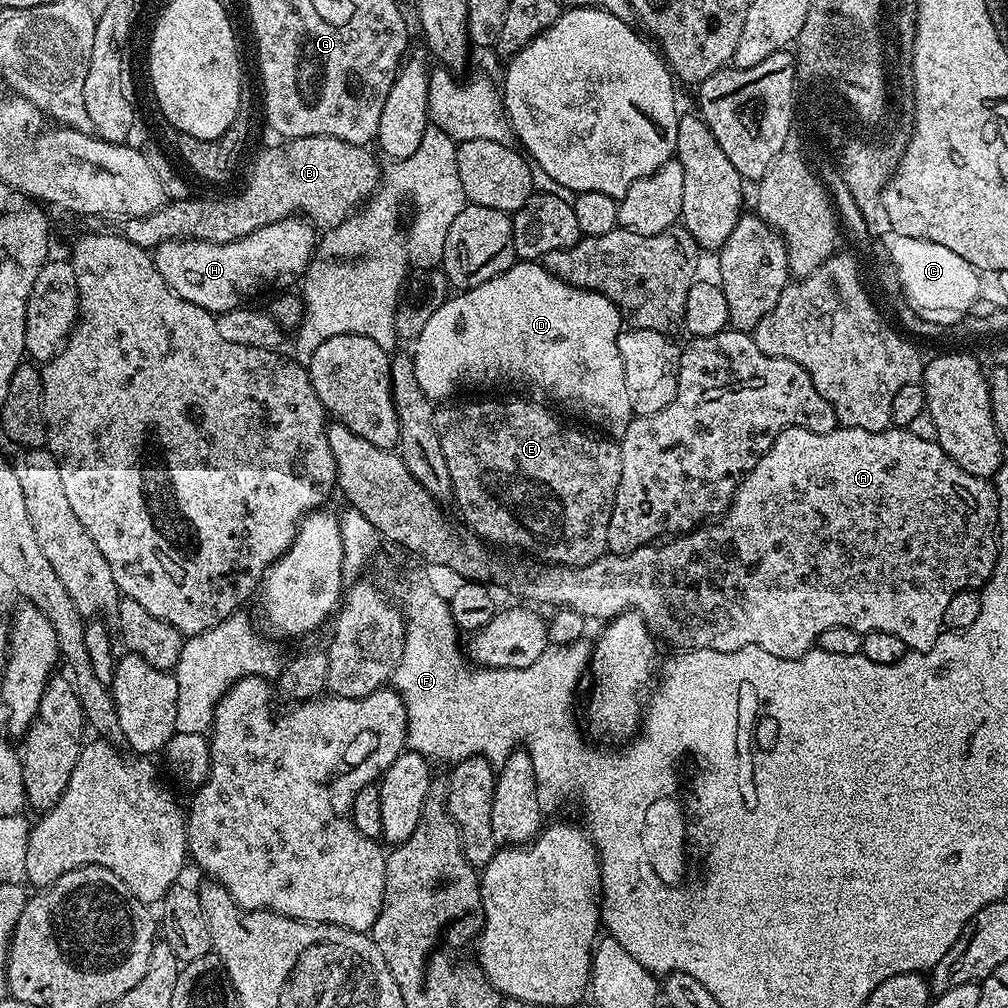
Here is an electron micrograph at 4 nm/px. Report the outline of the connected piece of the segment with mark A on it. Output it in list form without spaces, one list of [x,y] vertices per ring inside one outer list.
[[[837,426],[833,432],[814,434],[814,430],[805,428],[784,428],[774,438],[770,450],[758,458],[754,470],[746,474],[746,478],[738,486],[732,499],[732,505],[724,511],[724,515],[715,522],[709,522],[692,532],[683,533],[663,542],[647,544],[645,548],[634,550],[628,556],[605,554],[599,556],[581,568],[570,568],[567,564],[516,564],[509,574],[508,580],[516,587],[520,596],[533,605],[556,604],[552,606],[570,608],[579,616],[607,622],[624,612],[636,612],[646,622],[653,637],[661,641],[669,640],[680,650],[701,648],[702,650],[718,650],[733,652],[746,646],[758,646],[762,650],[770,650],[778,658],[793,660],[802,654],[811,652],[817,638],[830,626],[850,626],[861,634],[865,632],[885,632],[894,634],[894,638],[902,638],[906,646],[913,652],[928,652],[934,646],[944,628],[946,605],[954,594],[969,590],[979,590],[992,577],[996,559],[1000,553],[998,543],[998,498],[995,483],[983,476],[966,474],[962,466],[958,466],[942,450],[937,441],[927,441],[915,437],[906,428],[895,426],[885,432],[871,432],[861,428],[845,428]]]

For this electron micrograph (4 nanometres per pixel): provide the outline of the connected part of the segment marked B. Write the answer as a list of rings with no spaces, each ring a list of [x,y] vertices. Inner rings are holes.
[[[293,136],[280,142],[277,148],[268,148],[257,154],[256,161],[252,164],[252,173],[248,176],[248,185],[237,196],[228,196],[225,200],[189,198],[165,202],[150,214],[125,219],[122,235],[130,242],[149,250],[156,249],[167,240],[205,240],[221,244],[234,242],[238,238],[254,234],[254,230],[297,214],[303,214],[321,229],[330,229],[335,224],[344,223],[381,187],[380,164],[368,151],[365,145],[342,142],[342,138],[333,136]]]

